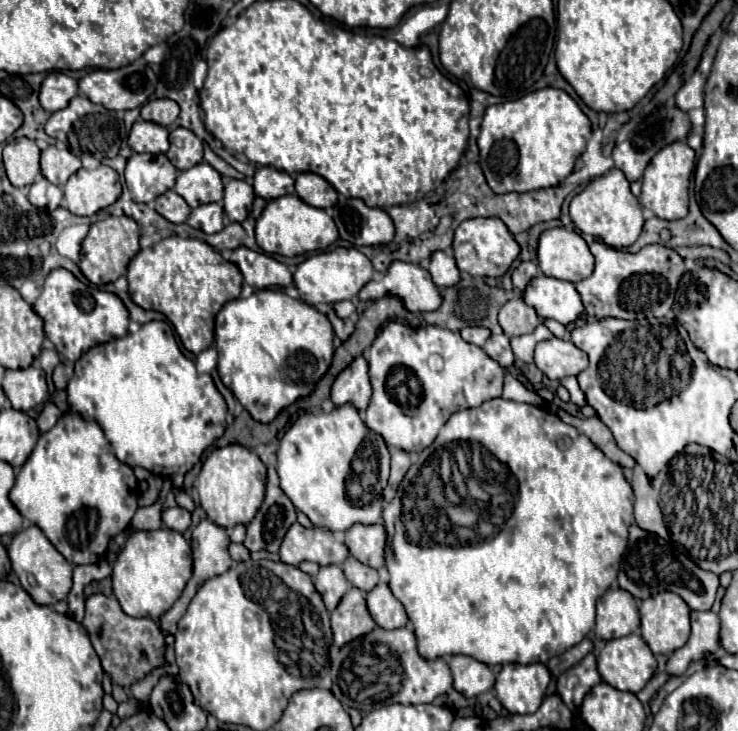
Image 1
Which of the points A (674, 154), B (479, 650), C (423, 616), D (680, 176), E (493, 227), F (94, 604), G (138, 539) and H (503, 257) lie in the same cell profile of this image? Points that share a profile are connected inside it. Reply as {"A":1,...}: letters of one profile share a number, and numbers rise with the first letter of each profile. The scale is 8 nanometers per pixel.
{"A":1,"B":2,"C":2,"D":1,"E":3,"F":4,"G":5,"H":3}

